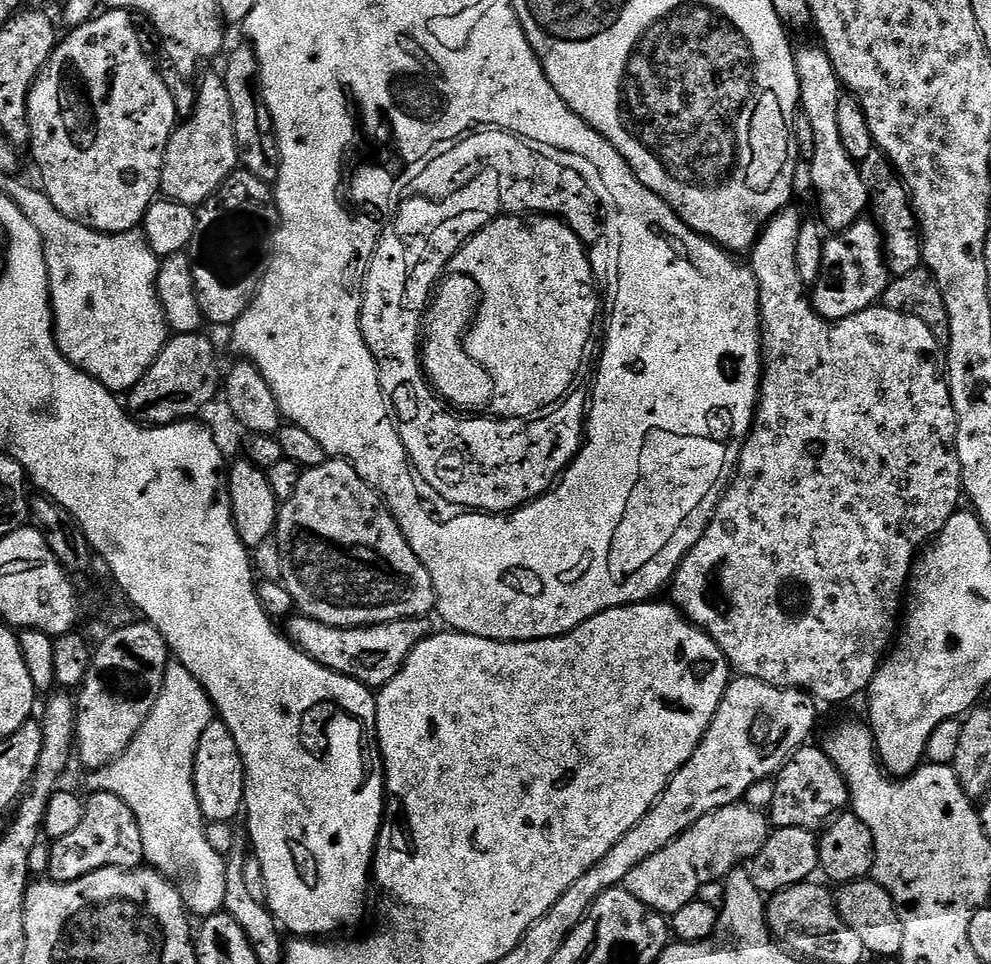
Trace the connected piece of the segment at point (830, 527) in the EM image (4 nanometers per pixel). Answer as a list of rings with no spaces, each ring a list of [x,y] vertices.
[[[792,211],[777,212],[768,221],[750,252],[750,267],[760,281],[762,344],[766,349],[766,379],[760,392],[758,417],[748,443],[740,453],[740,474],[736,478],[736,485],[732,493],[730,488],[696,549],[685,556],[684,563],[671,581],[670,600],[718,645],[729,665],[735,671],[737,668],[740,676],[749,676],[776,688],[798,688],[811,694],[817,701],[840,704],[843,700],[854,699],[859,692],[863,693],[880,671],[880,665],[889,655],[898,636],[896,623],[902,620],[900,607],[903,604],[905,607],[906,589],[918,553],[929,542],[935,541],[944,531],[946,522],[950,522],[952,515],[961,507],[963,476],[956,452],[957,414],[948,386],[945,345],[941,337],[935,336],[932,328],[922,322],[922,318],[908,310],[899,312],[896,308],[885,306],[836,321],[824,320],[816,312],[806,295],[806,285],[800,273],[802,216]]]

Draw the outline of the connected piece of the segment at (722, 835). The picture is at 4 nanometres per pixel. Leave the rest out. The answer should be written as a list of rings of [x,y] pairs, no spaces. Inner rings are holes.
[[[748,802],[731,804],[720,808],[710,816],[704,816],[694,827],[688,829],[673,843],[667,844],[658,854],[646,858],[624,879],[623,887],[638,898],[646,906],[650,906],[661,914],[674,914],[701,895],[707,884],[723,878],[727,872],[732,872],[743,860],[755,861],[763,853],[770,839],[770,820],[756,808],[751,808]]]

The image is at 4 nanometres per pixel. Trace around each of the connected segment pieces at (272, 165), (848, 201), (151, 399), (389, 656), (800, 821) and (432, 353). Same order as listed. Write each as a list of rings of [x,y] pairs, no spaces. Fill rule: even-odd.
[[[251,46],[236,48],[228,60],[228,69],[222,72],[224,85],[230,94],[230,106],[234,114],[234,134],[240,151],[240,164],[252,176],[275,182],[280,179],[280,147],[276,137],[276,123],[270,118],[270,110],[264,105],[264,93],[260,86],[260,62]]]
[[[815,46],[816,48],[800,48],[797,47],[795,49],[796,54],[796,69],[798,70],[798,74],[800,75],[800,108],[802,109],[803,115],[810,122],[810,126],[814,126],[814,140],[816,142],[816,157],[810,161],[810,168],[812,168],[812,188],[816,191],[816,196],[820,199],[820,208],[822,210],[821,214],[819,213],[819,219],[822,221],[823,227],[827,229],[829,233],[839,234],[841,232],[846,231],[850,226],[854,226],[857,222],[869,211],[870,208],[870,193],[868,191],[868,181],[865,180],[862,173],[860,173],[860,164],[857,161],[853,160],[849,153],[846,152],[846,148],[842,144],[841,135],[838,130],[838,114],[839,114],[839,106],[842,101],[842,85],[838,77],[836,76],[836,71],[834,70],[834,66],[830,62],[830,58],[828,57],[828,53],[824,51],[823,47]]]
[[[173,335],[165,344],[144,378],[126,396],[126,407],[137,421],[148,426],[179,424],[181,420],[199,417],[199,412],[222,388],[222,368],[216,348],[204,337]]]
[[[296,614],[287,621],[286,635],[297,648],[322,667],[369,686],[383,686],[396,679],[417,644],[429,635],[430,629],[424,623],[423,619],[413,618],[366,628],[335,628],[309,616]]]
[[[812,747],[799,748],[775,777],[776,789],[772,792],[770,820],[776,828],[812,830],[817,827],[815,824],[823,825],[849,807],[848,783],[842,778],[838,766],[830,762],[823,747]]]
[[[462,274],[445,277],[433,297],[424,326],[422,361],[433,389],[452,406],[476,406],[490,398],[490,380],[482,370],[476,370],[462,352],[462,334],[470,319],[479,315],[482,298],[475,281]]]

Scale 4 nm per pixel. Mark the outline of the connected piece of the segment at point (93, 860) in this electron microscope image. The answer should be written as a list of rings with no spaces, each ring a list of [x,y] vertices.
[[[101,790],[85,801],[78,823],[57,844],[60,845],[52,852],[50,876],[58,884],[81,880],[103,868],[130,870],[139,867],[144,860],[141,831],[138,830],[133,811],[117,795],[107,790]]]

